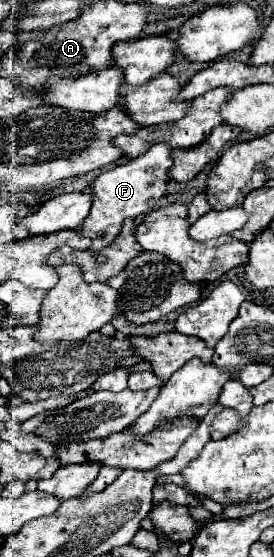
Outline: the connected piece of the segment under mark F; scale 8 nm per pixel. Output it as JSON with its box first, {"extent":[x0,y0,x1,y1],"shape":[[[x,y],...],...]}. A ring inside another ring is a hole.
{"extent":[80,144,172,252],"shape":[[[154,144],[148,152],[140,154],[138,158],[120,164],[112,170],[106,170],[92,180],[92,210],[84,220],[84,226],[80,228],[80,234],[92,240],[92,252],[98,252],[108,246],[118,236],[126,218],[136,218],[156,206],[156,202],[166,190],[168,168],[172,166],[170,152],[172,148],[168,144]]]}

